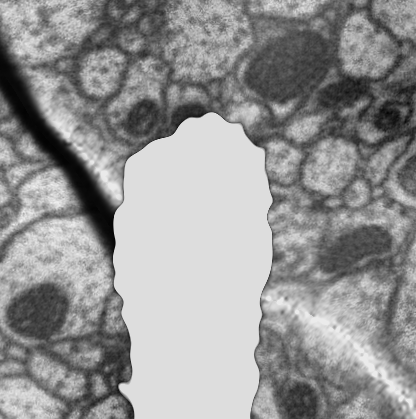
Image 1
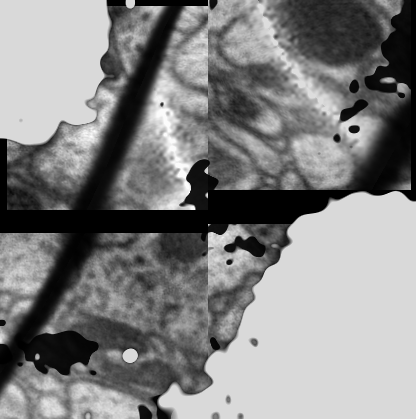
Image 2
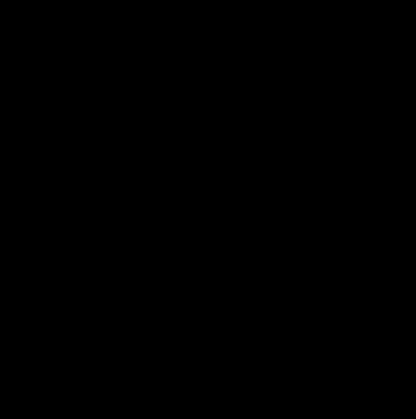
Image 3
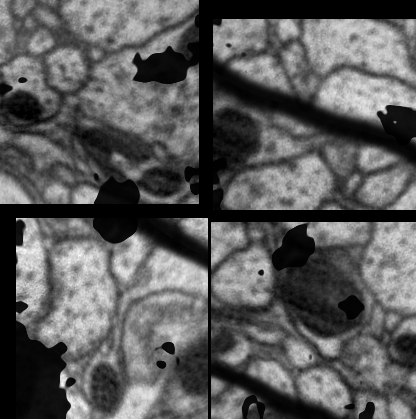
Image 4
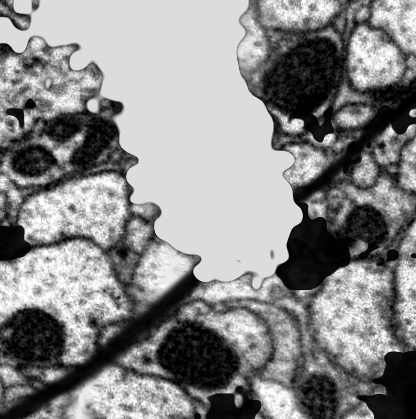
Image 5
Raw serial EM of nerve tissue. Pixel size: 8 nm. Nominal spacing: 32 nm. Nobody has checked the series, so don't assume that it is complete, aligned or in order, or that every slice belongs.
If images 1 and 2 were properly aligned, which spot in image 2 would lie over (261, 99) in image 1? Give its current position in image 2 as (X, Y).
(363, 58)

